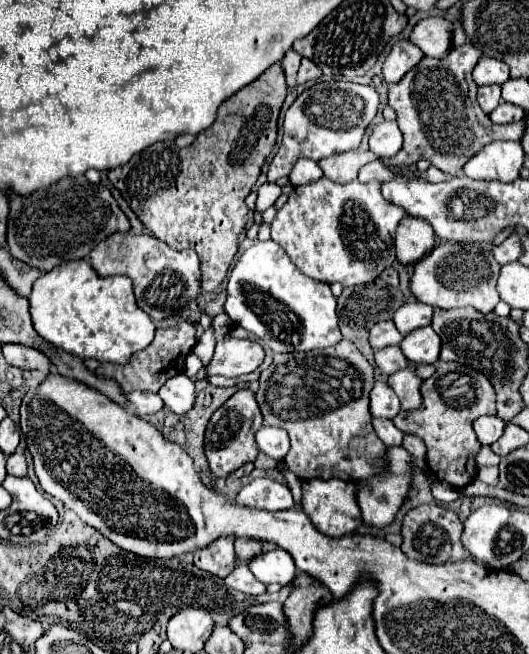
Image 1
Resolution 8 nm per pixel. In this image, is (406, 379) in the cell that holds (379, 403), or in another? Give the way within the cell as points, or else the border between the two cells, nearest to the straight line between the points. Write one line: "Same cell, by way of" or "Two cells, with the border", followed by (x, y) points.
Two cells, with the border (387, 382), (392, 387), (392, 390), (394, 390), (394, 392), (396, 393), (396, 396), (398, 396), (399, 398), (401, 411)

